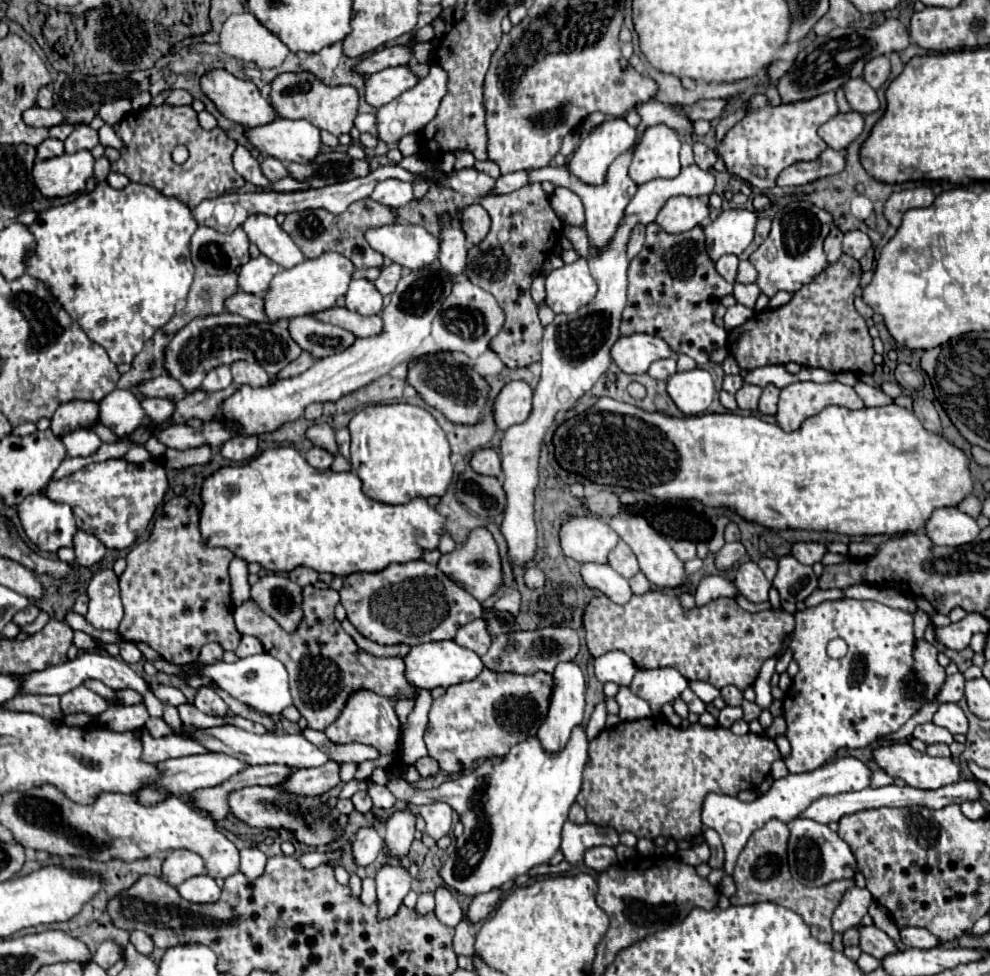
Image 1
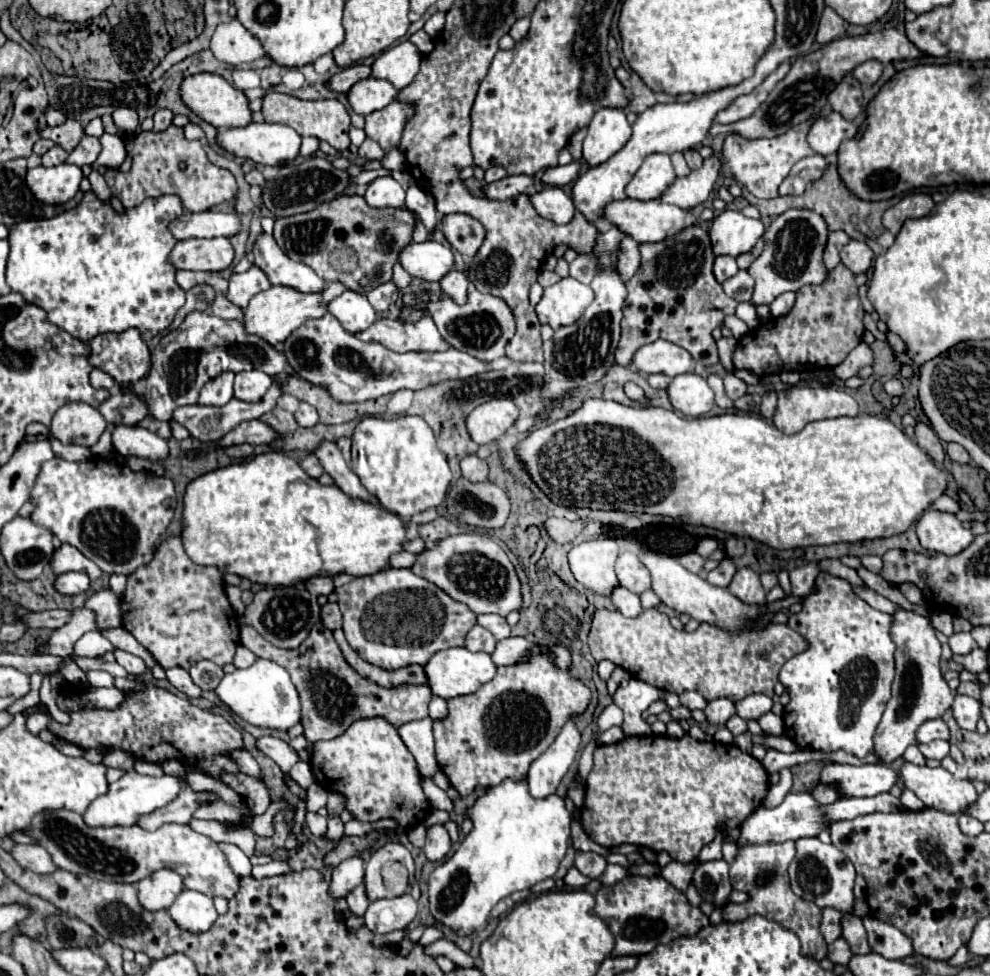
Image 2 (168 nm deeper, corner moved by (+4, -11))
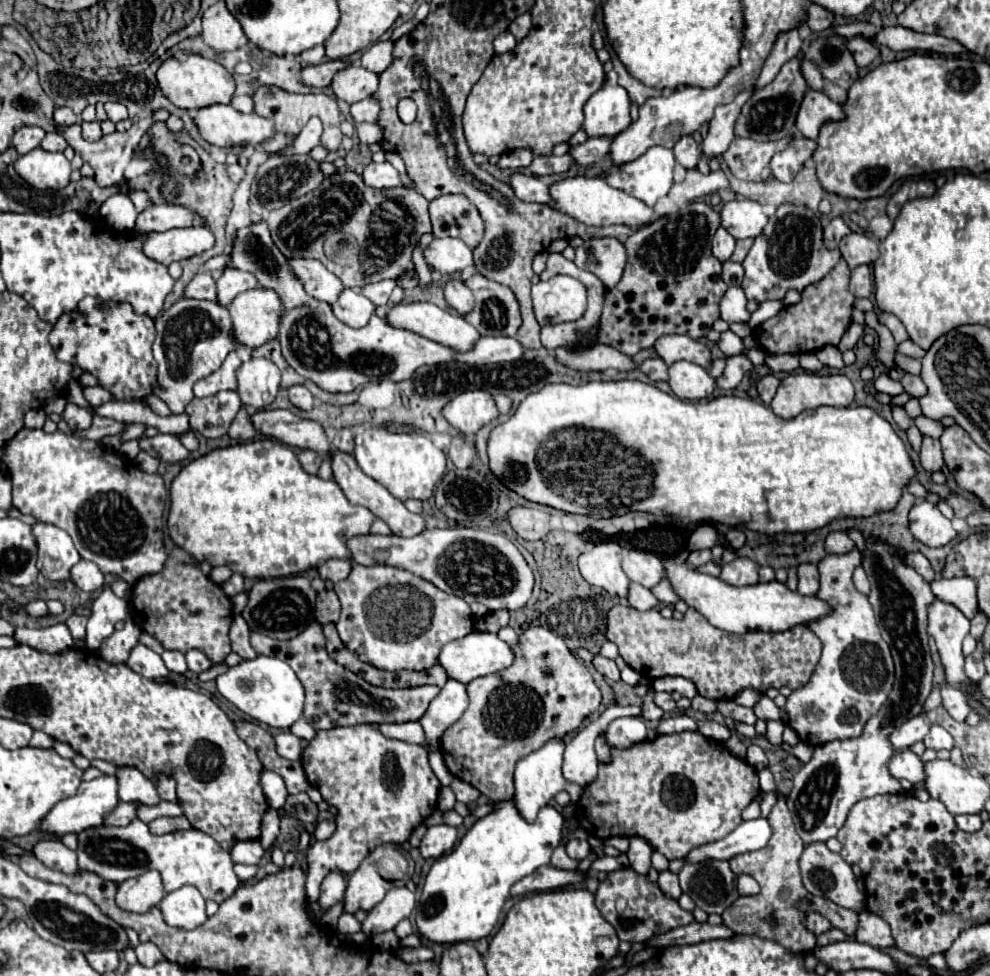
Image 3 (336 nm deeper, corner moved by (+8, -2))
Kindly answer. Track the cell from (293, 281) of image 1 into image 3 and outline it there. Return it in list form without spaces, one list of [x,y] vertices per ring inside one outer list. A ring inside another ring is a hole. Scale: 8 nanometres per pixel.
[[[258,287],[244,291],[230,303],[228,309],[236,341],[250,349],[264,345],[280,331],[284,305],[274,289]]]

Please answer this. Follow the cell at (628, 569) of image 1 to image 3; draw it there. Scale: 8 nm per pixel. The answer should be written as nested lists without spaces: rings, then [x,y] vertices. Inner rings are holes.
[[[640,549],[626,551],[626,555],[622,557],[622,569],[630,581],[640,583],[644,587],[654,587],[664,577],[660,559],[648,551],[640,551]]]

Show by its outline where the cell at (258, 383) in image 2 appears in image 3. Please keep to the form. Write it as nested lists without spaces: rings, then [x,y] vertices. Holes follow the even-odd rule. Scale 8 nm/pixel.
[[[248,359],[244,361],[238,371],[238,395],[244,405],[254,407],[254,409],[264,409],[268,407],[278,389],[280,389],[280,371],[278,367],[268,361],[268,359]]]

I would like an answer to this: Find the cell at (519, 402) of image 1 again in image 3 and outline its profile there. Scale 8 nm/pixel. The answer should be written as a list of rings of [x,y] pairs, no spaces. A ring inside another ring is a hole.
[[[482,389],[460,393],[460,397],[454,397],[444,407],[444,417],[448,419],[448,423],[464,435],[478,433],[484,425],[498,419],[498,415],[500,411],[494,397],[490,393],[484,393]]]

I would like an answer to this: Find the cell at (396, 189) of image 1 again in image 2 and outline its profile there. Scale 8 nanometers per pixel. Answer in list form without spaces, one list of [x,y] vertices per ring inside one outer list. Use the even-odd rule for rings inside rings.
[[[380,176],[368,184],[364,198],[374,208],[384,208],[384,206],[402,208],[406,192],[404,192],[402,184],[396,182],[392,176]]]

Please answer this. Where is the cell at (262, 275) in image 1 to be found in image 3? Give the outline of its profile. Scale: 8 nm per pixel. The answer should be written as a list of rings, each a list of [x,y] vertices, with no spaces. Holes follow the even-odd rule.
[[[224,269],[224,275],[216,281],[218,285],[218,303],[220,305],[230,305],[232,299],[248,289],[256,287],[256,277],[248,271],[240,269]]]

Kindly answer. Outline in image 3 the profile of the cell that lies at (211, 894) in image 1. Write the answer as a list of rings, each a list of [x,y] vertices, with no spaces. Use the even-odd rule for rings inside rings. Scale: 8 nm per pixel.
[[[184,885],[166,893],[160,903],[160,911],[164,921],[178,929],[196,929],[208,919],[206,901],[194,885]]]

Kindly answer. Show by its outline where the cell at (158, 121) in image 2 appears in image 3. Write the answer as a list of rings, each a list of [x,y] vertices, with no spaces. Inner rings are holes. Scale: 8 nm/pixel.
[[[148,115],[148,117],[140,119],[138,123],[134,123],[126,133],[118,133],[118,131],[116,131],[116,133],[112,133],[112,135],[102,137],[100,141],[94,141],[94,143],[88,143],[88,141],[82,139],[80,123],[64,125],[64,127],[58,127],[56,131],[66,139],[66,143],[68,143],[86,163],[90,163],[90,165],[94,167],[94,171],[96,171],[96,183],[98,183],[100,187],[112,187],[112,185],[116,185],[118,181],[122,181],[124,169],[126,169],[126,165],[130,163],[130,159],[132,159],[132,155],[134,155],[134,149],[138,147],[142,135],[152,127],[152,123],[154,123],[154,121],[152,121],[152,115]]]

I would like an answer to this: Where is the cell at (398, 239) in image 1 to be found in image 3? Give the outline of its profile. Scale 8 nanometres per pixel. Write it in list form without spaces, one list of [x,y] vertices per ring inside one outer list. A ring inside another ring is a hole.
[[[452,237],[432,239],[432,243],[424,249],[424,259],[434,271],[442,275],[452,275],[468,265],[474,265],[472,249],[468,249],[460,239]]]

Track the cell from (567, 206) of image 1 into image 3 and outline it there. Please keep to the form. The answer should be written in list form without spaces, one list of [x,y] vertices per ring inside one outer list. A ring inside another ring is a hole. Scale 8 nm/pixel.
[[[514,175],[510,179],[510,185],[512,185],[516,197],[520,197],[526,203],[550,203],[552,201],[548,185],[542,183],[538,177]]]

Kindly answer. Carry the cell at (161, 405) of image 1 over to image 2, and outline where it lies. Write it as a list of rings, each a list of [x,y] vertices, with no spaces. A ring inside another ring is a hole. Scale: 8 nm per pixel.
[[[278,382],[272,384],[272,388],[266,392],[264,400],[262,402],[256,402],[256,404],[250,404],[250,402],[242,402],[242,400],[236,400],[232,398],[228,404],[224,406],[200,406],[200,404],[194,404],[194,406],[180,406],[174,410],[174,420],[178,424],[182,424],[194,440],[198,442],[206,442],[206,444],[212,444],[212,442],[218,442],[220,438],[224,438],[224,434],[228,434],[232,428],[236,428],[240,422],[244,420],[252,420],[252,418],[260,418],[264,412],[270,412],[274,406],[276,406],[276,400],[282,392],[282,386]]]

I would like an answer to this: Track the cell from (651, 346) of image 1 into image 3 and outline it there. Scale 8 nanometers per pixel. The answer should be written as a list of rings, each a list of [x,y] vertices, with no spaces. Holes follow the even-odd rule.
[[[662,335],[654,343],[654,349],[664,359],[666,365],[672,365],[680,359],[692,361],[704,369],[708,369],[708,365],[710,365],[708,347],[690,339],[688,335]]]

